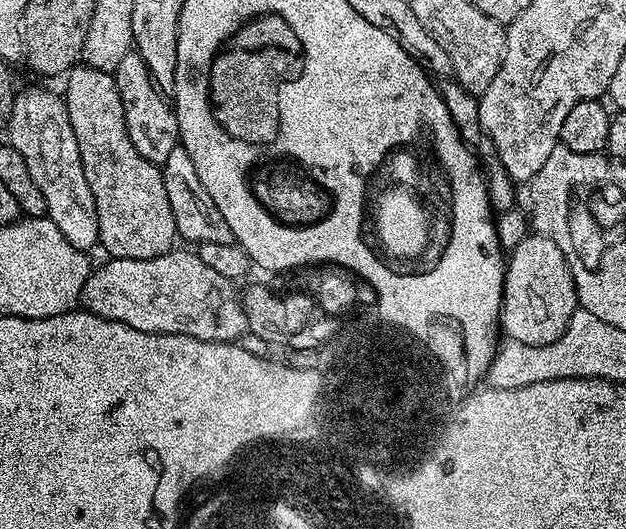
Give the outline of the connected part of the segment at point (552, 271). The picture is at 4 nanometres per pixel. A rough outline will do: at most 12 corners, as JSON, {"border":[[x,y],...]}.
{"border":[[531,232],[509,250],[501,332],[552,343],[577,308],[560,251]]}

